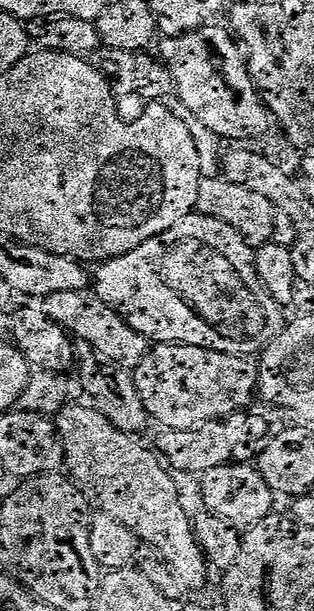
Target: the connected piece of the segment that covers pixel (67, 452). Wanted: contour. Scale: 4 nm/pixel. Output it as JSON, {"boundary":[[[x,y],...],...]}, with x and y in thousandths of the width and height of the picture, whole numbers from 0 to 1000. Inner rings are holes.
{"boundary":[[[220,660],[185,676],[213,773],[303,822],[315,838],[363,843],[363,849],[430,866],[455,890],[487,892],[541,921],[554,941],[580,948],[589,966],[643,962],[669,926],[611,866],[602,835],[586,835],[573,822],[573,800],[538,763],[433,722],[446,718],[389,707],[315,668],[280,663]]]}

